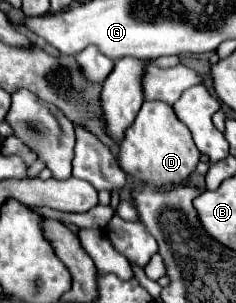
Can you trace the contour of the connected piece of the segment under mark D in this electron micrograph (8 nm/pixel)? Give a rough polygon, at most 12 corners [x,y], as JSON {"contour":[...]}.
{"contour":[[145,101],[117,161],[157,189],[185,183],[201,151],[171,107]]}

